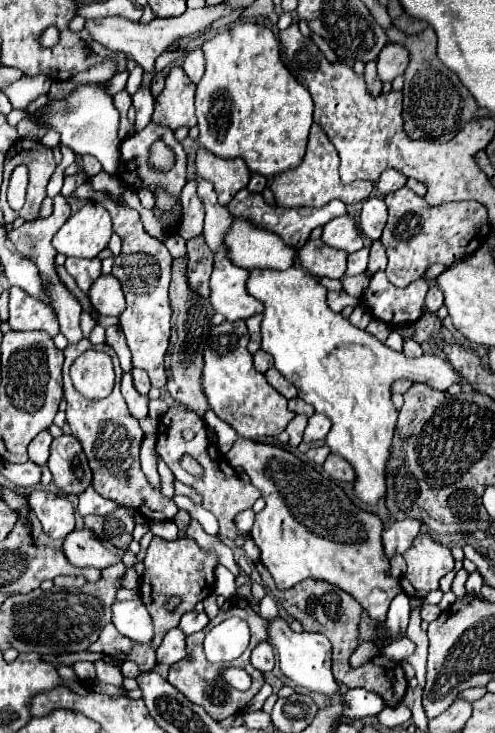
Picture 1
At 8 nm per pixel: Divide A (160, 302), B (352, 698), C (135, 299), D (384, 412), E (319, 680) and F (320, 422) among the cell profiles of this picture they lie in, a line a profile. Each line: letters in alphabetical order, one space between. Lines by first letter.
A C
B
D
E
F

